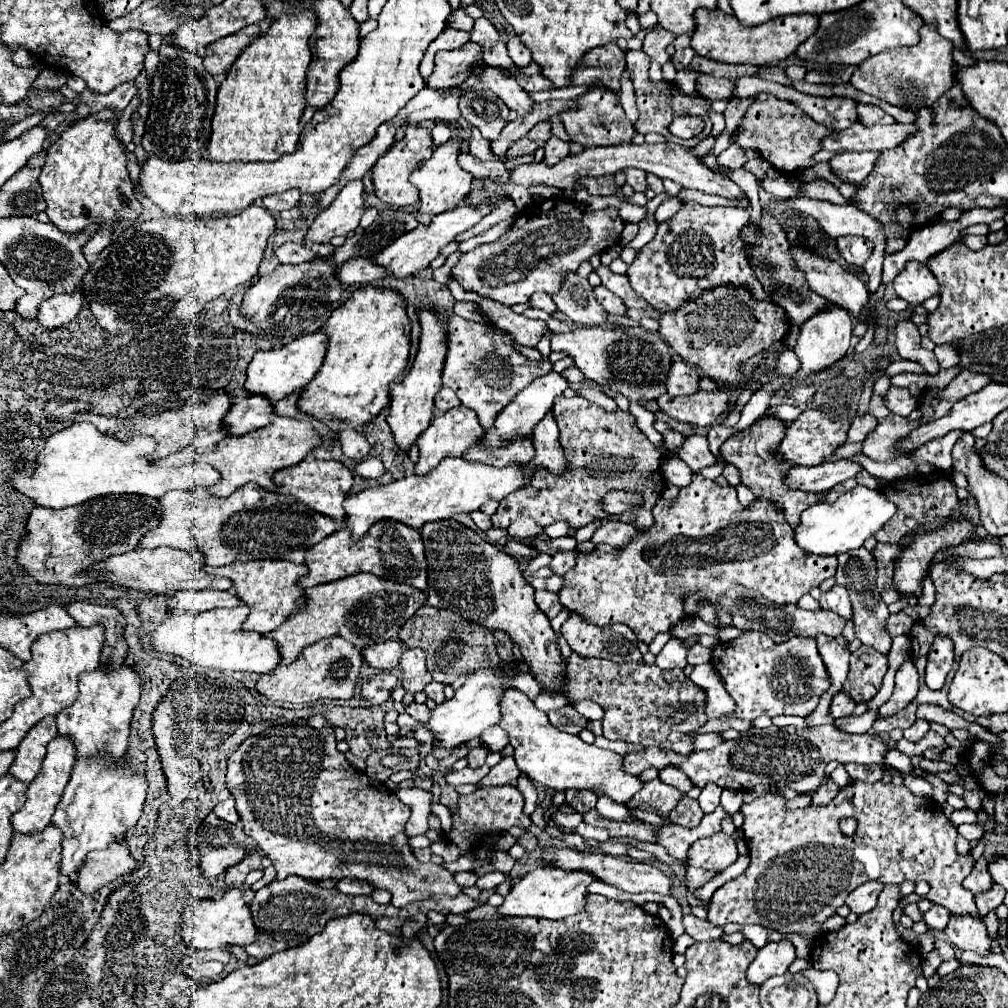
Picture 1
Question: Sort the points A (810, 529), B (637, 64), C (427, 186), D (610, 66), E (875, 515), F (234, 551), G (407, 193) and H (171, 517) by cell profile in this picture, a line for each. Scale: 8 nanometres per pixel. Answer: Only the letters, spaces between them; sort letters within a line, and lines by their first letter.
A E
B
C
D
F H
G

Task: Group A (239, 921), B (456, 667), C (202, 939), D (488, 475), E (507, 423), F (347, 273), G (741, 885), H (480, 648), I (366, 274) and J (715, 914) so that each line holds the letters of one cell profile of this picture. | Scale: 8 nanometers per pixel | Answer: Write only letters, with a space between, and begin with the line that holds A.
A C
B H
D
E
F I
G J

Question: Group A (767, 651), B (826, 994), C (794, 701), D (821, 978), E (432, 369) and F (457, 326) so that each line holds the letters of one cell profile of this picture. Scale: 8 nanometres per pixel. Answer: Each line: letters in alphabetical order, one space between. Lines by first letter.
A C
B D
E
F

